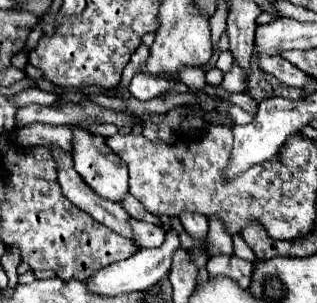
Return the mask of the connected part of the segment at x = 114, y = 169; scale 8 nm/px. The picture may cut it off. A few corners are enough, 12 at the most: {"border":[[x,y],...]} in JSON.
{"border":[[74,129],[74,167],[96,195],[122,203],[126,163],[102,135]]}

